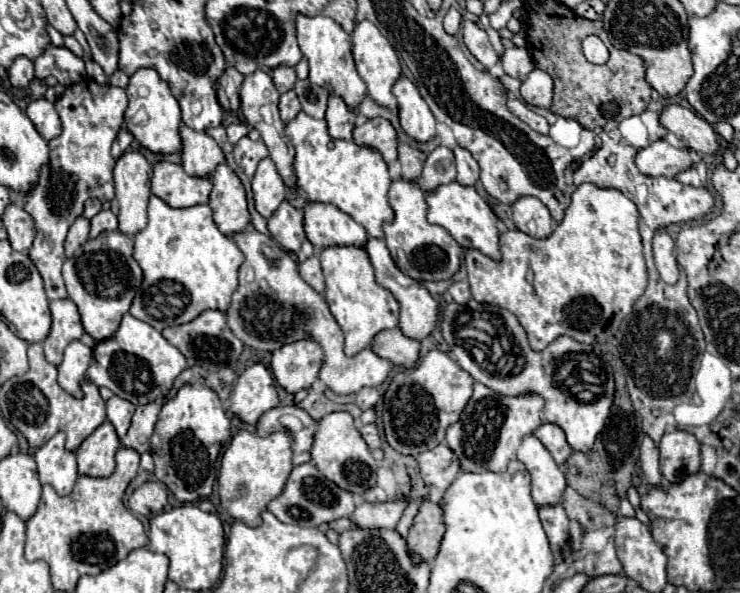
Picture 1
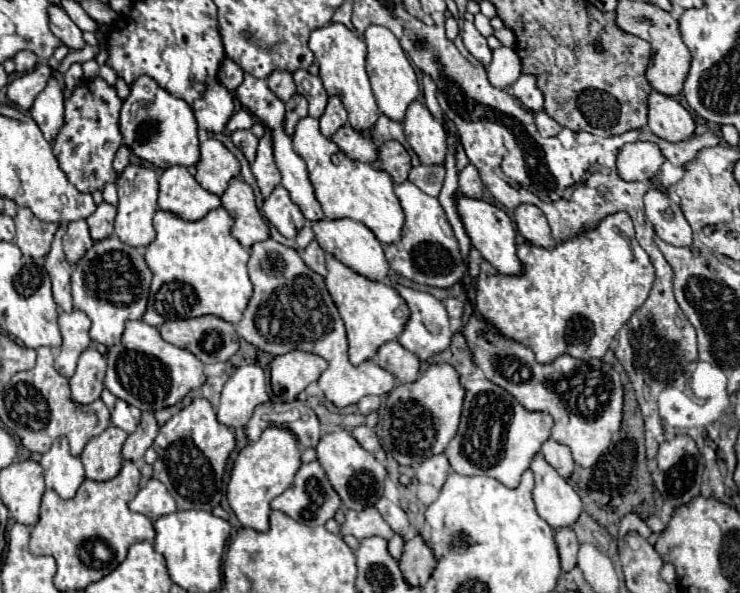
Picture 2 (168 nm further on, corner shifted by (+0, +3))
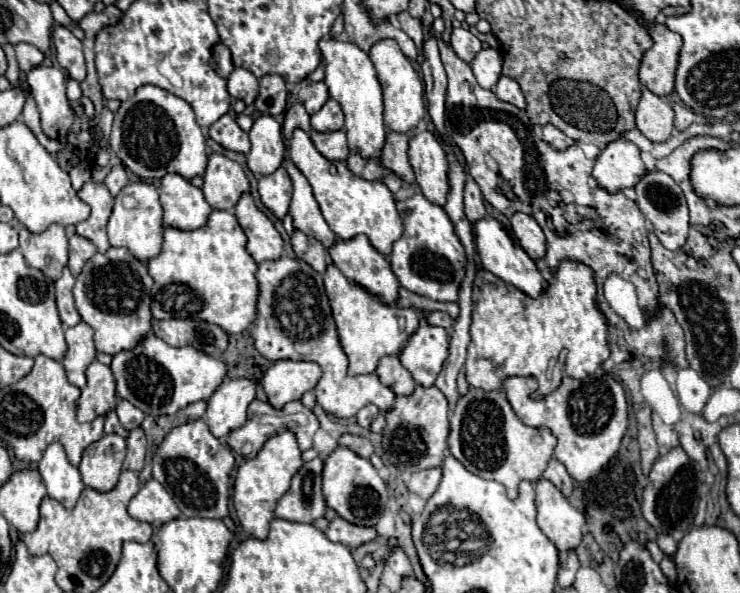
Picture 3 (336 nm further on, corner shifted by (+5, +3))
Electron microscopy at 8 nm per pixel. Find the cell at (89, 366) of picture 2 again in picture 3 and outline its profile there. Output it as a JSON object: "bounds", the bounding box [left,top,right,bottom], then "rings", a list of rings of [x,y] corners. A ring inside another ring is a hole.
{"bounds":[78,360,118,422],"rings":[[[94,360],[86,370],[86,378],[88,378],[88,384],[82,390],[82,396],[78,400],[80,422],[92,422],[92,418],[106,416],[110,410],[116,408],[116,402],[118,402],[116,380],[108,366]]]}

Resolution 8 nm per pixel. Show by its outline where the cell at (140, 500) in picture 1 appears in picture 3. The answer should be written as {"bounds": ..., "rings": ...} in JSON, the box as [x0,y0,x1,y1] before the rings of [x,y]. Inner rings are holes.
{"bounds":[128,478,180,528],"rings":[[[150,478],[130,500],[128,512],[132,518],[148,522],[152,528],[160,528],[164,522],[170,522],[180,516],[174,498],[154,478]]]}

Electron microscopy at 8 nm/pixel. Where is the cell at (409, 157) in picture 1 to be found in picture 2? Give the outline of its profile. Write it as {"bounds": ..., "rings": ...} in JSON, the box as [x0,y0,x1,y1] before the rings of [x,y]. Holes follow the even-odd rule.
{"bounds":[379,140,411,184],"rings":[[[389,140],[383,142],[379,148],[379,164],[381,170],[389,172],[395,184],[401,184],[407,180],[409,170],[411,170],[411,156],[409,152],[403,148],[403,144]]]}

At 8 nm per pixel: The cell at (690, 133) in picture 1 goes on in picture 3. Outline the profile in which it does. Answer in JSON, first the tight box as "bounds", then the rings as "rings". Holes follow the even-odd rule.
{"bounds":[636,88,674,142],"rings":[[[642,88],[642,98],[636,106],[636,128],[652,142],[666,142],[674,130],[672,106],[648,88]]]}

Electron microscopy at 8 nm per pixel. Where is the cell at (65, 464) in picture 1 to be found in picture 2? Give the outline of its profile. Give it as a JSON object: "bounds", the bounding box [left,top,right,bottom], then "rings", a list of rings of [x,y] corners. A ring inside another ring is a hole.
{"bounds":[41,436,85,498],"rings":[[[65,436],[57,438],[43,454],[41,466],[45,472],[47,488],[55,490],[61,498],[73,498],[79,484],[85,480],[81,458],[71,456]]]}

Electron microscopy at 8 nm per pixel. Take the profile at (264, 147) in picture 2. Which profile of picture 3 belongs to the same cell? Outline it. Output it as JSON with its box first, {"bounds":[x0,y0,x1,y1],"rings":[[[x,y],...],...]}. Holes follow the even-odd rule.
{"bounds":[248,116,284,174],"rings":[[[258,116],[248,132],[250,152],[248,168],[254,174],[272,174],[284,160],[284,138],[282,126],[272,116]]]}

